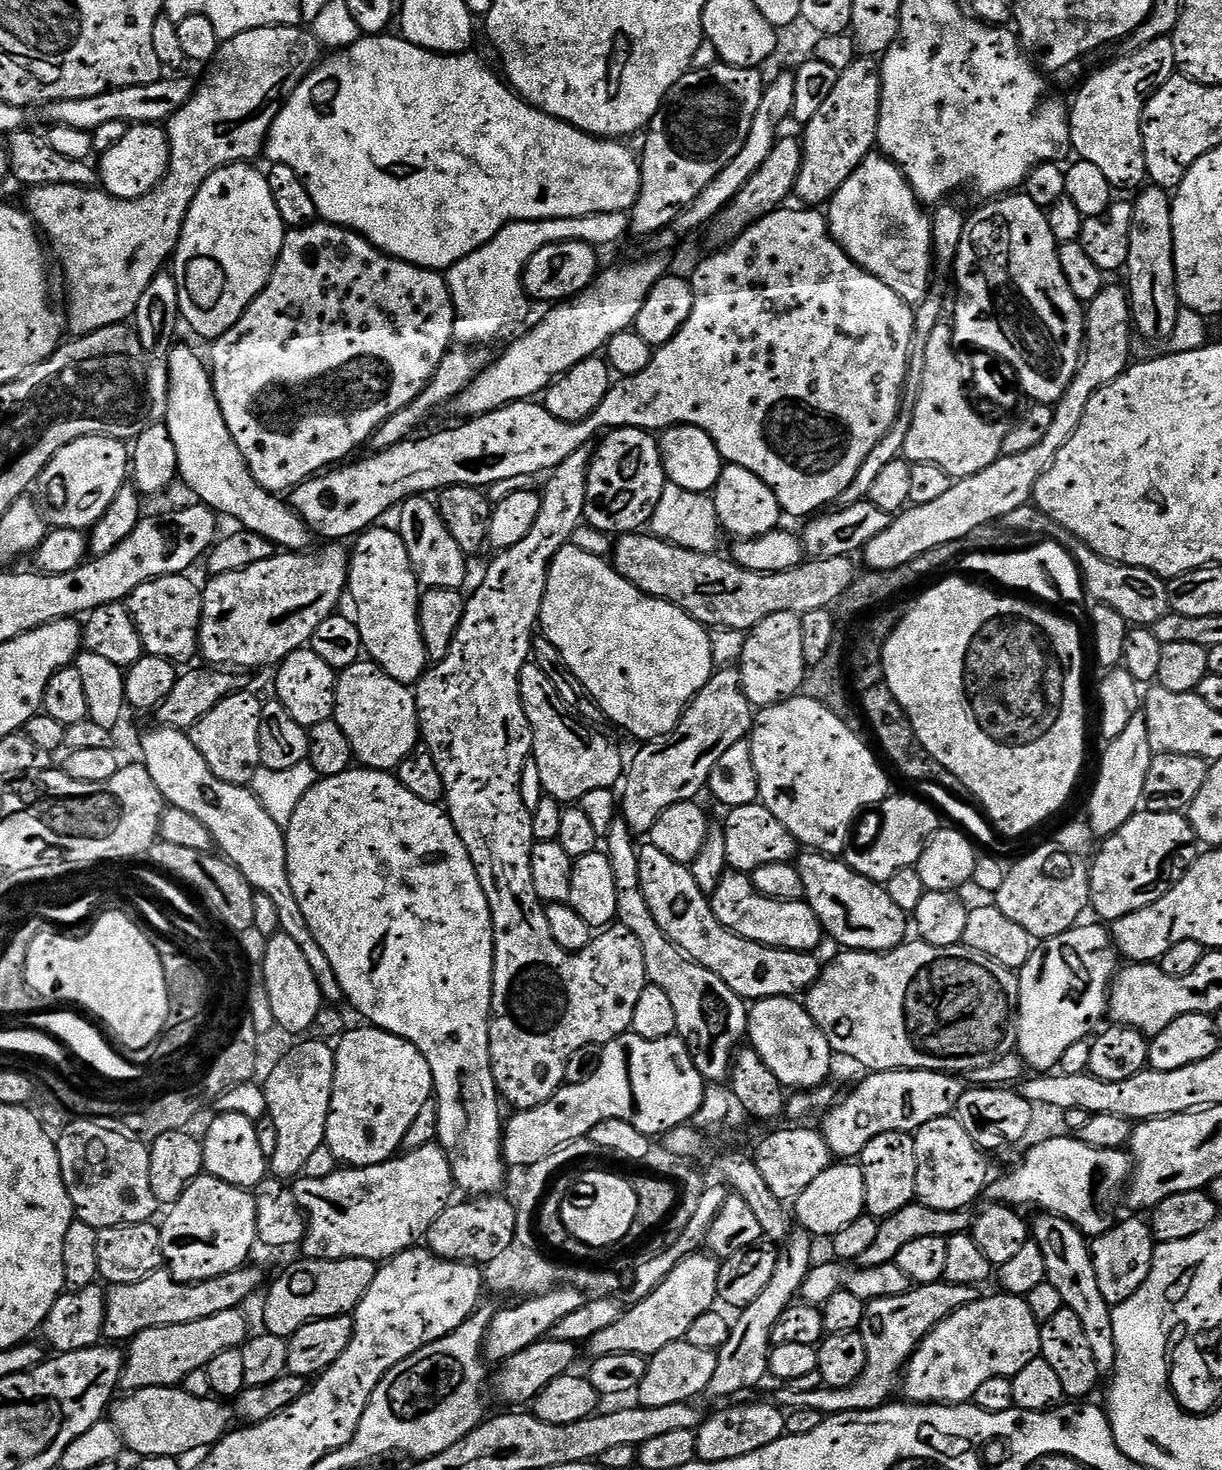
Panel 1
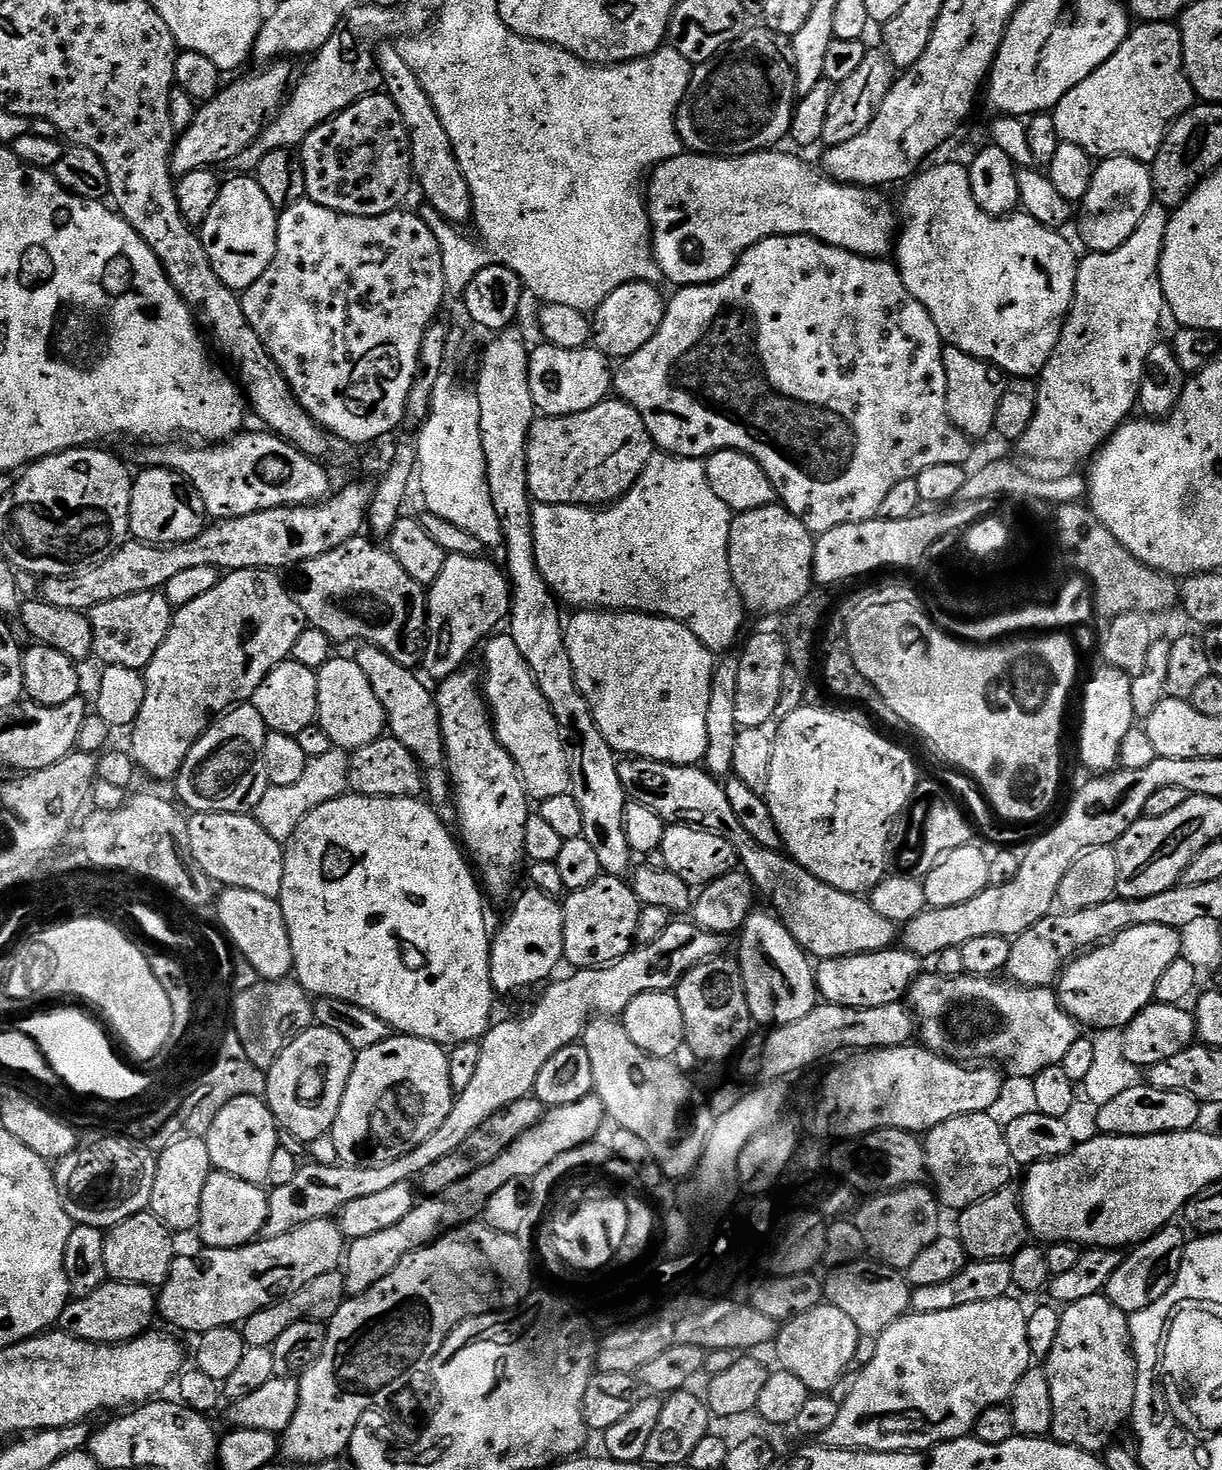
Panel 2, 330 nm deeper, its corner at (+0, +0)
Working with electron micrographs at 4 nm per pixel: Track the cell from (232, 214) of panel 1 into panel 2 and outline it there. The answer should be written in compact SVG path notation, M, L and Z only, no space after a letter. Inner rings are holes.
M251 175L233 177L221 183L218 202L214 202L214 210L210 210L206 222L199 225L198 235L214 266L214 274L218 274L226 286L243 290L262 278L274 258L278 209L262 194L262 186L258 186Z

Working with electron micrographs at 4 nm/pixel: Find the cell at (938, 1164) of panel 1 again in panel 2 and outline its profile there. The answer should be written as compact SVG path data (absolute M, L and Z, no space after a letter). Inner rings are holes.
M979 1112L950 1118L950 1122L934 1126L923 1137L928 1174L945 1209L966 1209L1013 1183L1014 1161L1010 1146L1006 1146L1005 1125L999 1124L994 1117L987 1112Z

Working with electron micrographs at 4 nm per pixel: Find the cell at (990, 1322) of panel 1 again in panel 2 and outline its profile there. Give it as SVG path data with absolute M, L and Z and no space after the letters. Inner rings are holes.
M1013 1298L995 1300L994 1302L974 1302L970 1306L958 1306L958 1310L941 1310L938 1314L922 1314L912 1312L903 1316L898 1322L890 1325L885 1332L876 1337L874 1359L863 1365L858 1371L858 1382L850 1397L840 1404L838 1419L834 1426L826 1430L818 1440L826 1448L842 1448L854 1452L926 1452L937 1444L945 1444L951 1440L965 1439L975 1429L978 1418L995 1404L1004 1404L1011 1401L1014 1386L1033 1367L1034 1357L1030 1350L1030 1342L1026 1342L1026 1322L1028 1312Z

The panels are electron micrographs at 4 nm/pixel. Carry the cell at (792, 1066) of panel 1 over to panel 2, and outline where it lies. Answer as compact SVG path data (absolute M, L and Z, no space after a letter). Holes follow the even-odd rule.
M768 910L752 911L738 939L738 959L746 986L746 1002L750 1006L753 1021L757 1025L779 1026L806 1018L806 1014L810 1014L810 1010L814 1010L818 1003L814 964L790 930L786 930L779 916Z

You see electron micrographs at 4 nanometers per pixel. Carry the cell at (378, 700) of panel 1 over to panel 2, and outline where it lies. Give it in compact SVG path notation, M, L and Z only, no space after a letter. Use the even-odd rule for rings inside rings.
M333 658L318 669L318 723L326 734L330 734L333 745L345 750L355 750L380 739L386 732L384 707L370 686L370 678L362 674L355 658L339 660Z

